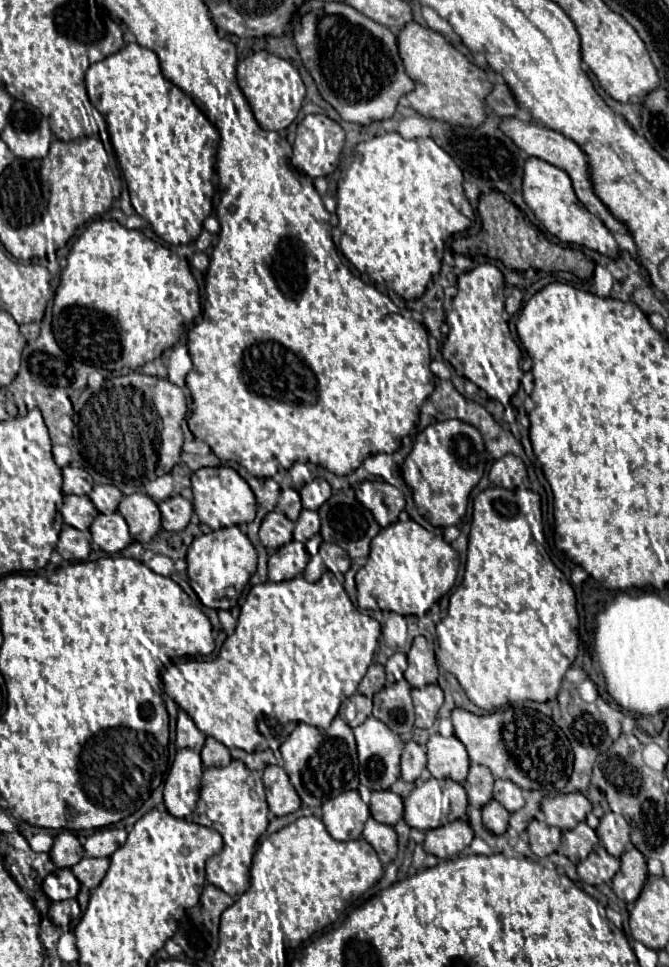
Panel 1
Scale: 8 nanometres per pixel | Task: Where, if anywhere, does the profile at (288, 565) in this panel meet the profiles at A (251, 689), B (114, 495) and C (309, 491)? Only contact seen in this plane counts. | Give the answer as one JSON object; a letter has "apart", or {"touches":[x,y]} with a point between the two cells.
{"A":{"touches":[285,579]},"B":"apart","C":"apart"}

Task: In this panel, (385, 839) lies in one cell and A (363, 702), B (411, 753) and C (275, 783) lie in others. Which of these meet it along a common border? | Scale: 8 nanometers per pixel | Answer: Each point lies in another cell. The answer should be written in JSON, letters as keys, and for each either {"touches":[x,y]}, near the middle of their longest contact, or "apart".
{"A":"apart","B":"apart","C":"apart"}

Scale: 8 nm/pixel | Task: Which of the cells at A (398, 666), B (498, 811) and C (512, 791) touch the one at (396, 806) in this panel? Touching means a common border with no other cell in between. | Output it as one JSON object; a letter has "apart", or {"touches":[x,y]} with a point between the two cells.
{"A":"apart","B":"apart","C":"apart"}

